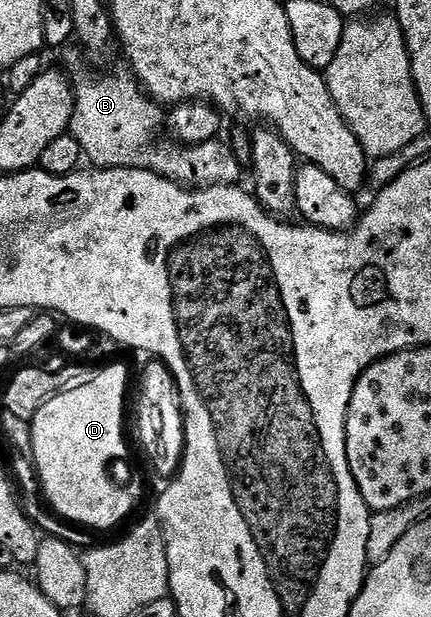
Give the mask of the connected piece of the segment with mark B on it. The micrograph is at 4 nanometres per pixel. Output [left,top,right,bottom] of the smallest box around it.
[69,71,244,189]

